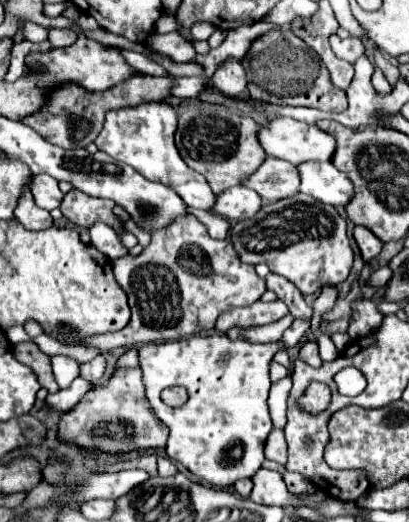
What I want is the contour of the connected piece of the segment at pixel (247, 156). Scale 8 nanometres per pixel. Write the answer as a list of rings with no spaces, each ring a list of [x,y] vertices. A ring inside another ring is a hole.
[[[199,99],[183,101],[179,111],[179,127],[175,133],[179,155],[193,171],[199,171],[207,179],[213,193],[239,185],[241,179],[251,175],[265,159],[265,151],[257,143],[257,127],[261,125],[253,117],[237,115],[237,111],[229,109],[227,105]]]

